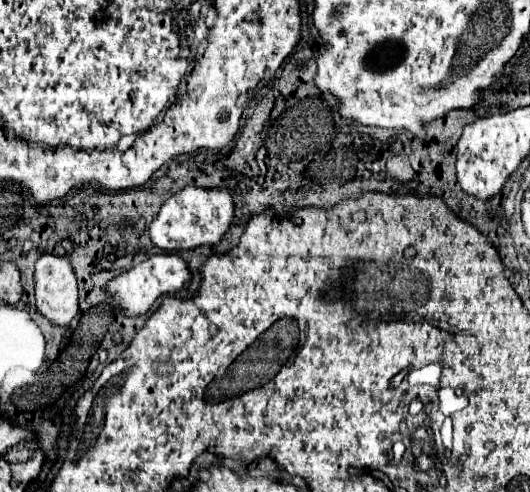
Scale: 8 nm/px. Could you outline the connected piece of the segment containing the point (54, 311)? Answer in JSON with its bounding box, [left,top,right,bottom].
[36,254,78,326]

